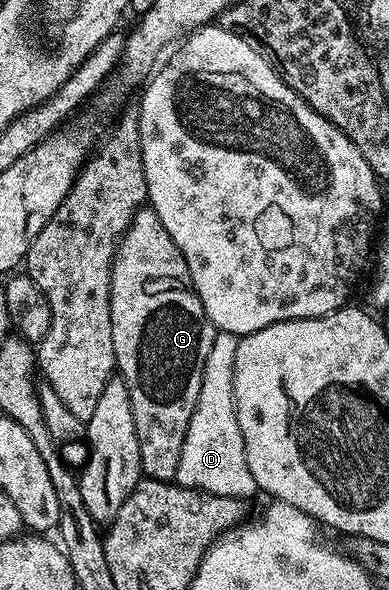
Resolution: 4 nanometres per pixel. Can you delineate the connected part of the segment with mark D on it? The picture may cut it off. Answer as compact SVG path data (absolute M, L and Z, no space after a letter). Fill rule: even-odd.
M216 330L213 349L209 349L209 358L205 361L205 373L201 373L201 393L197 397L197 405L185 433L185 445L181 445L181 461L177 465L174 482L180 487L192 487L194 491L207 491L211 495L247 501L251 494L259 491L259 486L257 481L253 481L253 473L249 473L241 425L237 425L235 412L235 358L239 340L240 336Z

